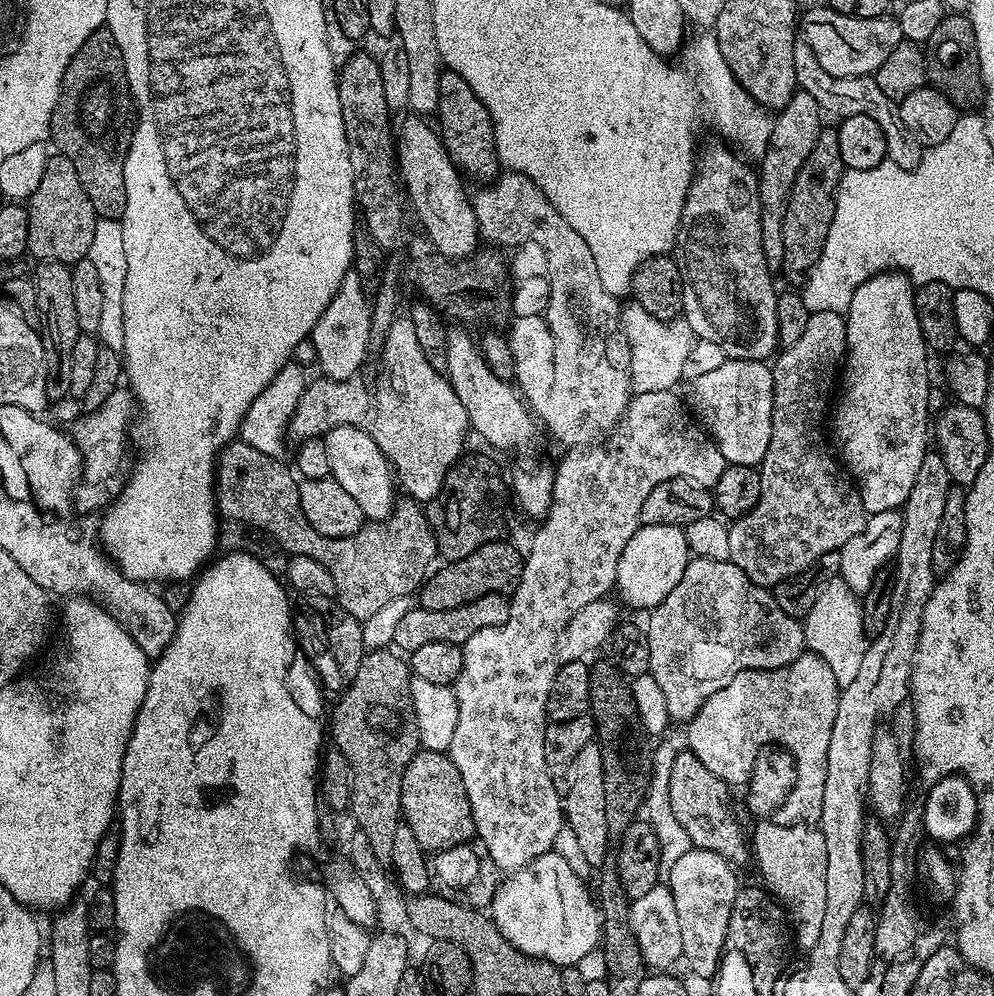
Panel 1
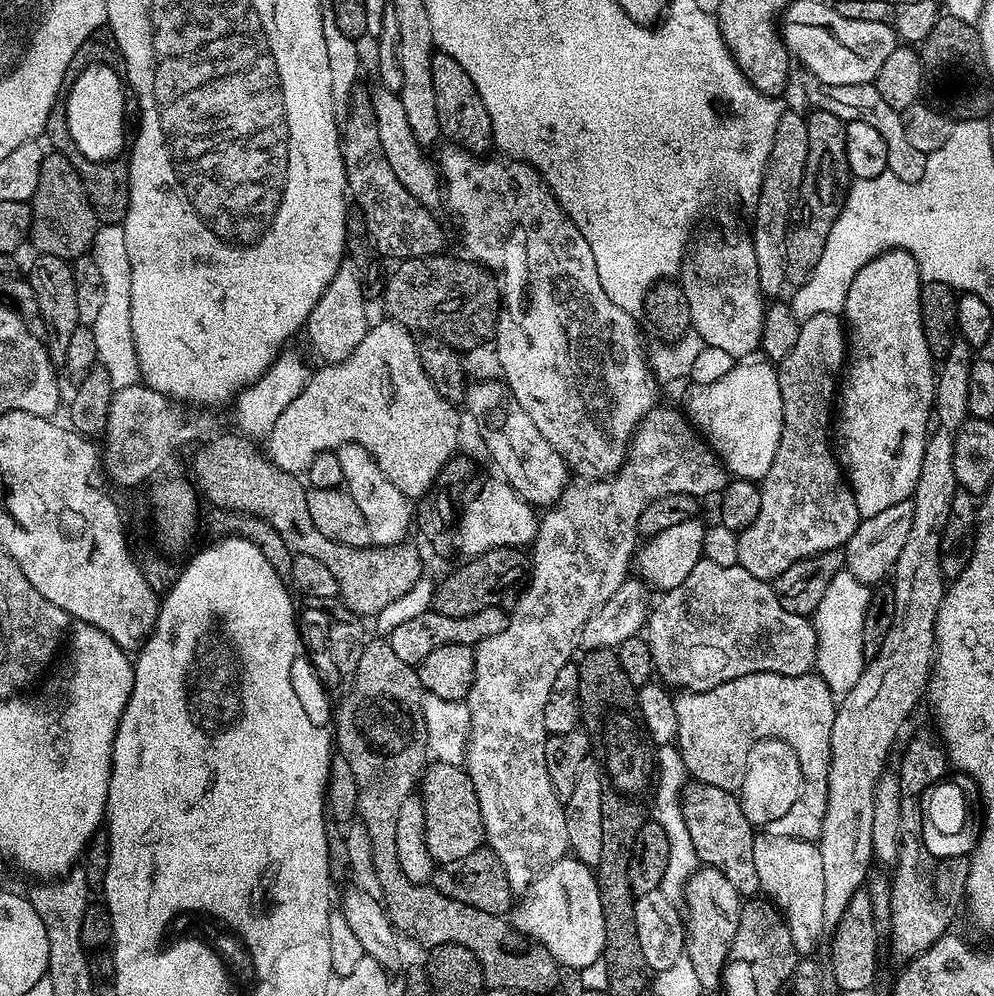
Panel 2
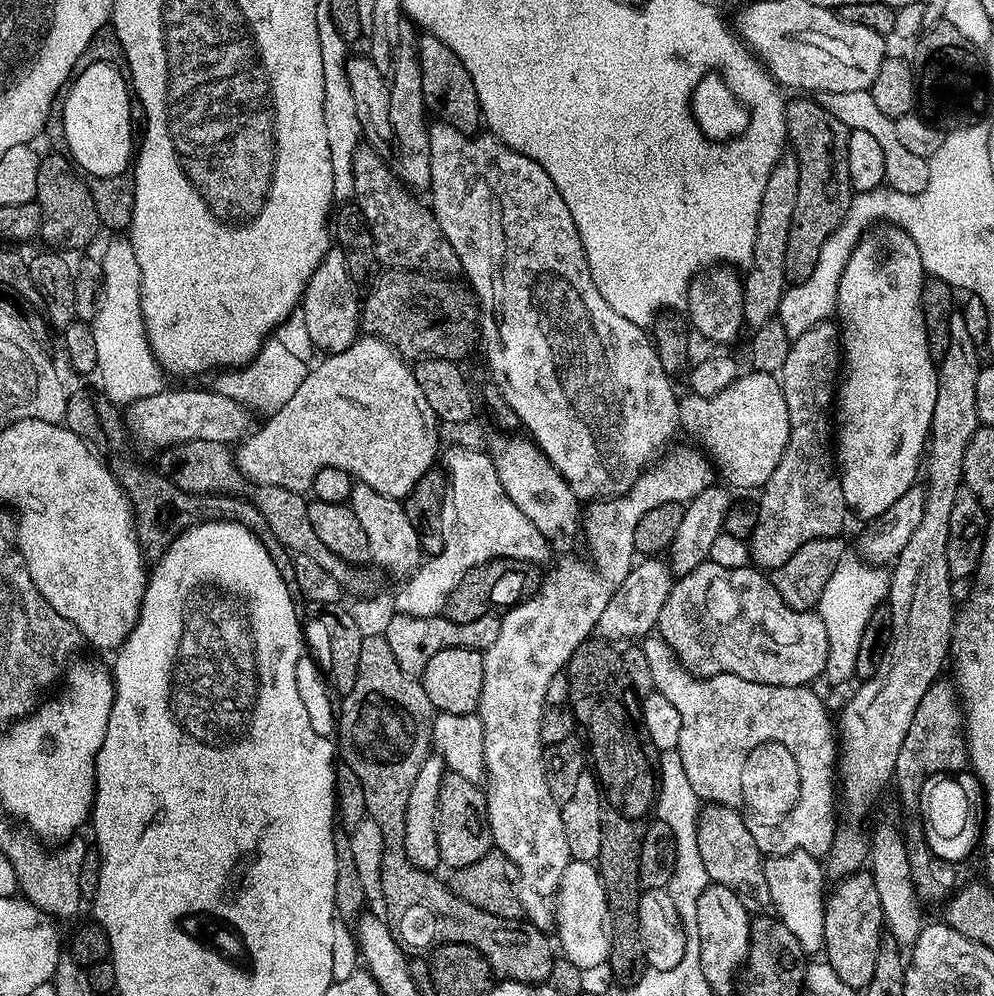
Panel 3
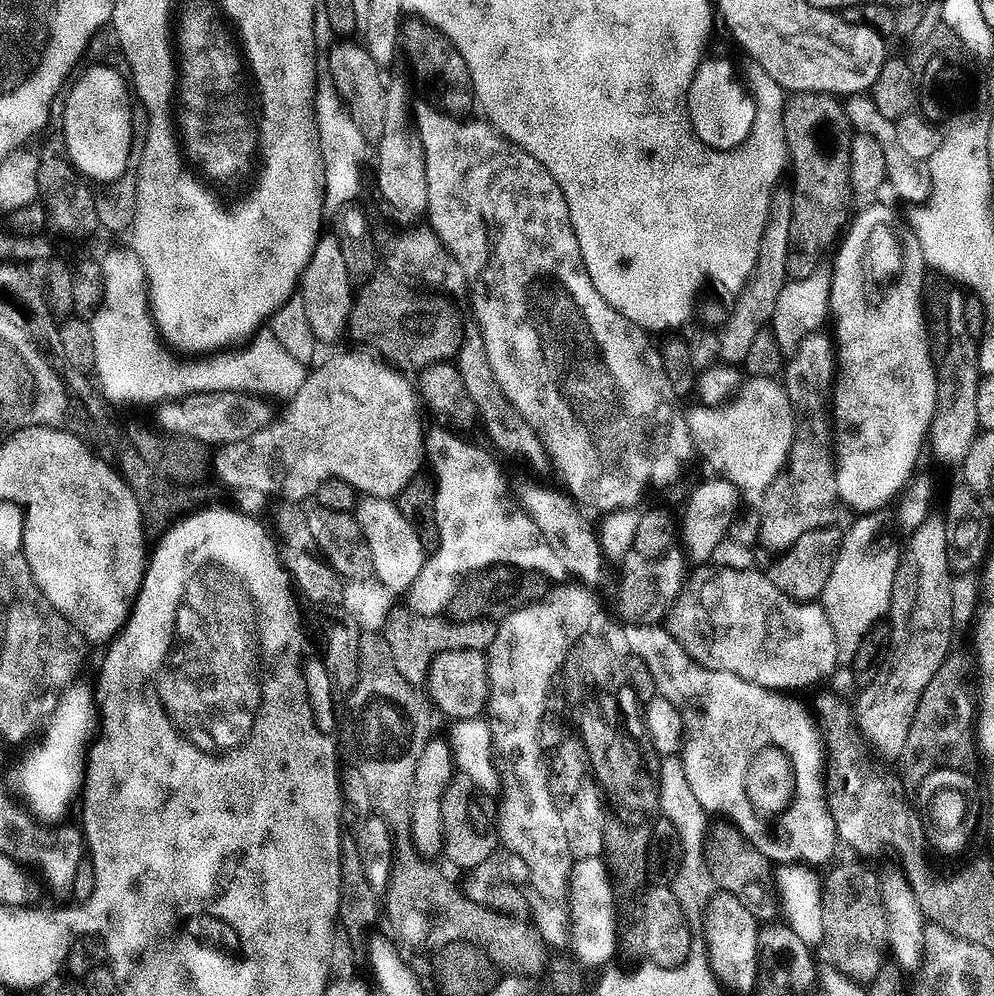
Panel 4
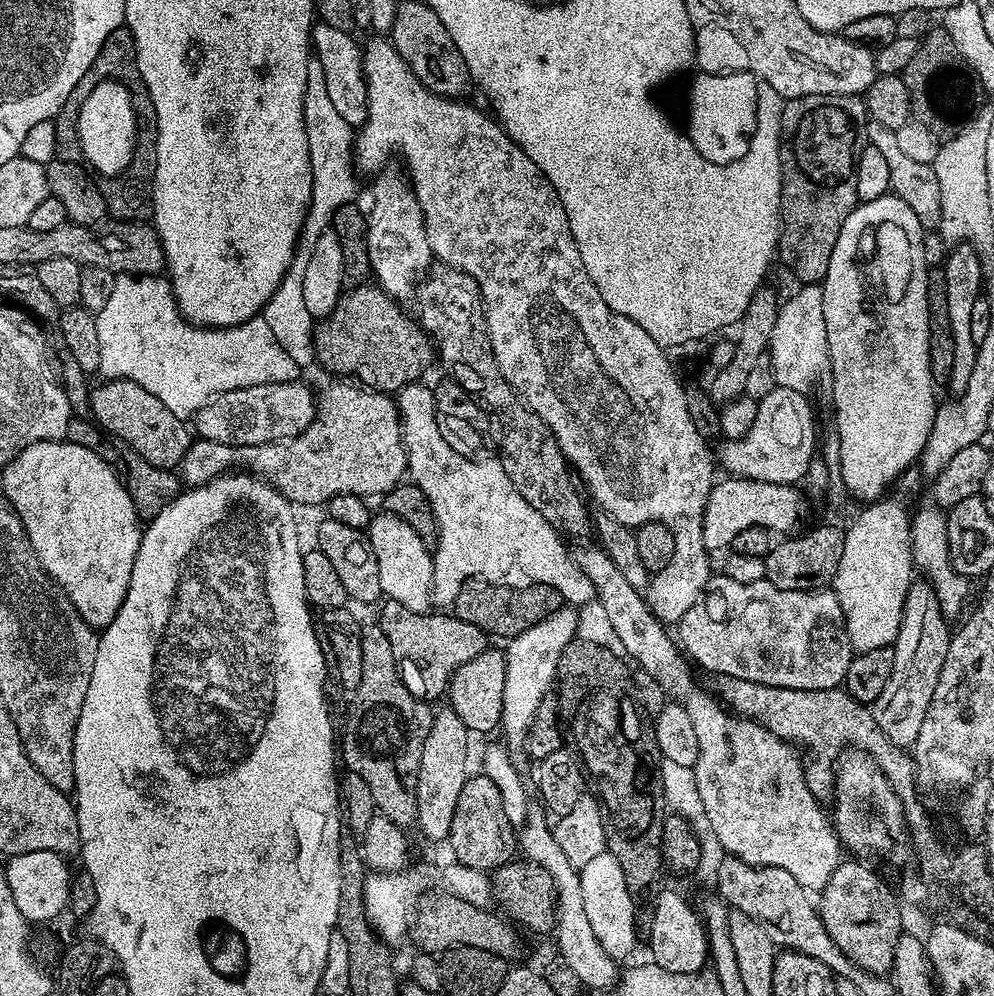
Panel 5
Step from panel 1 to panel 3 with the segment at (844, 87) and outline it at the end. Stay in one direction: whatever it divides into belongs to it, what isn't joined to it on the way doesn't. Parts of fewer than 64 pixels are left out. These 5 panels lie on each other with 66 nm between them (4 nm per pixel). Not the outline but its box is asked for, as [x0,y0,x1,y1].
[818,91,930,196]

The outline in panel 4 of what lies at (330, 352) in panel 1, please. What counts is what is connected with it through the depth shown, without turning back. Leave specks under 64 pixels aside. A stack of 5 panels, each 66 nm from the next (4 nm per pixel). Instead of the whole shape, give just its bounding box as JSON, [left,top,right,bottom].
[298,234,354,341]

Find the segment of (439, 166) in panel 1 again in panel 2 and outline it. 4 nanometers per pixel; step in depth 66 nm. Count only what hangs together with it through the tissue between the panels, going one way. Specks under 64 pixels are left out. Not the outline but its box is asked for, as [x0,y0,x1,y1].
[370,86,442,210]

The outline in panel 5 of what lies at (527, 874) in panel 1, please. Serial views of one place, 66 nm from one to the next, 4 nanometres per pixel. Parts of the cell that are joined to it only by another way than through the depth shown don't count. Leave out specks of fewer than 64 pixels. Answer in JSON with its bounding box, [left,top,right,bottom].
[579,850,636,962]

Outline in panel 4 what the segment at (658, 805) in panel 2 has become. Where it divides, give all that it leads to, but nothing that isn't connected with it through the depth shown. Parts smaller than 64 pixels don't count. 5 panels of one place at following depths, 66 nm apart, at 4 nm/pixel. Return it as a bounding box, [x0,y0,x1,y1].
[660,760,716,930]

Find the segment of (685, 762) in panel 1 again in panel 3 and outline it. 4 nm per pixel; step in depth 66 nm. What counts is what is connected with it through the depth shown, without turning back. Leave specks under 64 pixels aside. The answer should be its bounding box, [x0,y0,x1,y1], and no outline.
[696,802,770,914]

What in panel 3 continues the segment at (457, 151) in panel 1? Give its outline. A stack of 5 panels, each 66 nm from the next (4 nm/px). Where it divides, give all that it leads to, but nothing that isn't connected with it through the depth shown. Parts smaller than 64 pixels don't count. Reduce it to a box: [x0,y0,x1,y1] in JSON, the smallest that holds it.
[416,34,482,133]

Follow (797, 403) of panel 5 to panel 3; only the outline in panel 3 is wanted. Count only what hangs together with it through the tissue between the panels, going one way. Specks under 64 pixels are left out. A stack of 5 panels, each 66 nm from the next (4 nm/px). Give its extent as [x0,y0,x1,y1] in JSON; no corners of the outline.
[678,370,790,489]

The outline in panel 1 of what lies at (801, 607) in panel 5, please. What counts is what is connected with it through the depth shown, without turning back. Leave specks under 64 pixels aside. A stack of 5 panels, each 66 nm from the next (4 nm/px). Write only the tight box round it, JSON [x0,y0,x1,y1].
[648,558,806,722]

